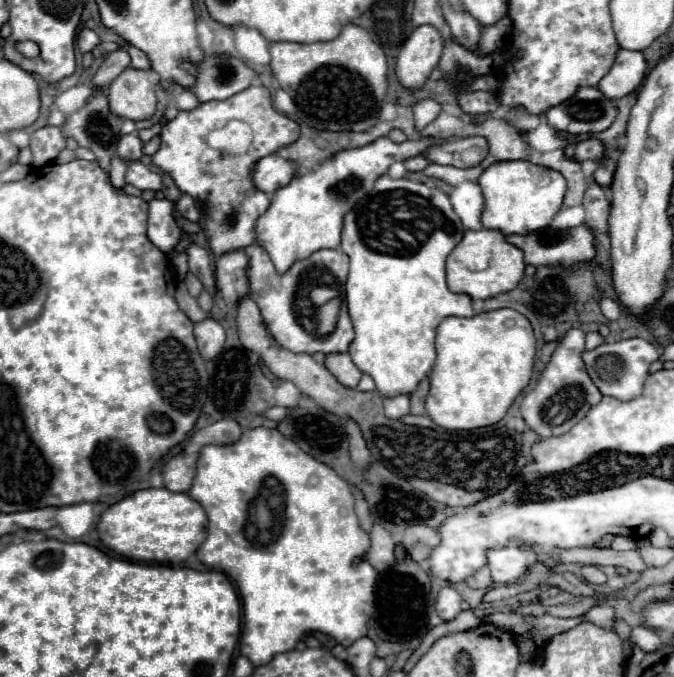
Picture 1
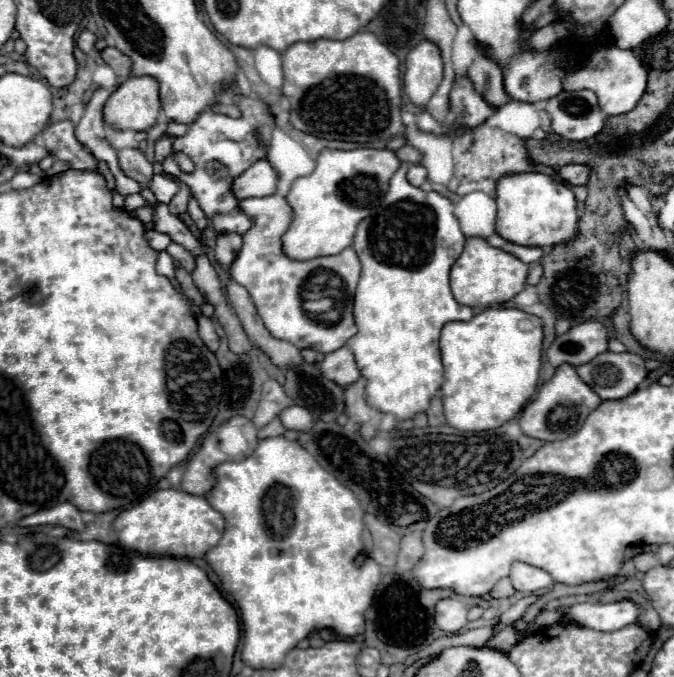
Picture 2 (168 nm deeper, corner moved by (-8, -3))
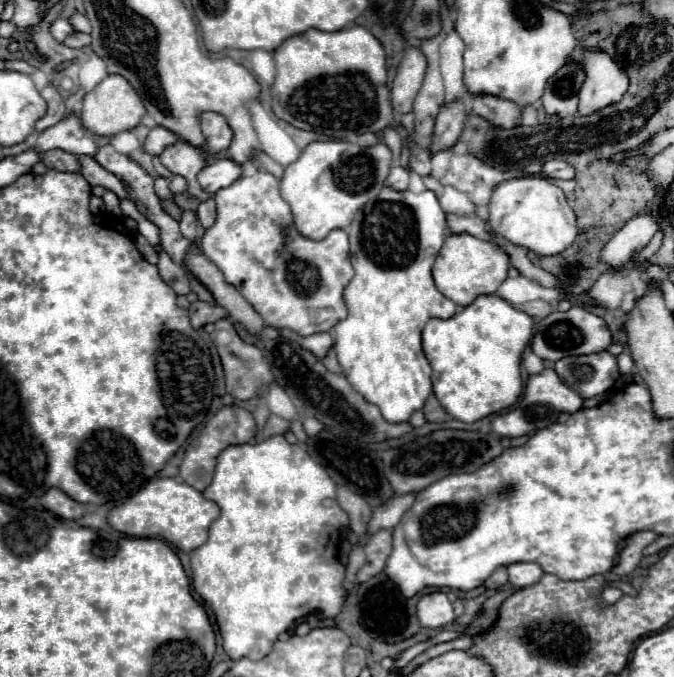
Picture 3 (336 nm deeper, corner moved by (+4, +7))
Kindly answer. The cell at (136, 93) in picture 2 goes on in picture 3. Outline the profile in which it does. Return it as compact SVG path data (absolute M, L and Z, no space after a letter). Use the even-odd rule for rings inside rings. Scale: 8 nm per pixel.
M120 74L106 76L92 92L88 92L84 96L82 118L84 118L84 126L88 126L88 130L92 130L92 134L114 136L118 132L132 130L134 126L138 126L138 122L142 120L144 114L146 114L146 108L140 100L140 96L132 88L132 84Z

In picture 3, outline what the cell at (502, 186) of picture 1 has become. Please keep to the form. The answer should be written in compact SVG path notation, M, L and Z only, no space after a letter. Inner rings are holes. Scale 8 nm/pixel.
M518 176L500 182L490 196L488 224L492 232L510 240L512 244L544 256L560 254L574 242L578 234L576 216L568 206L562 188L552 184L548 178L538 176Z

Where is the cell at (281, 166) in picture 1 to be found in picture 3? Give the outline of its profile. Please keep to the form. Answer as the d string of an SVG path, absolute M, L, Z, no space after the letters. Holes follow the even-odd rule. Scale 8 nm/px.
M218 158L216 162L212 162L212 164L204 166L204 170L200 170L198 182L204 190L208 190L210 194L216 194L220 188L234 184L242 174L244 174L242 164L238 164L230 158Z

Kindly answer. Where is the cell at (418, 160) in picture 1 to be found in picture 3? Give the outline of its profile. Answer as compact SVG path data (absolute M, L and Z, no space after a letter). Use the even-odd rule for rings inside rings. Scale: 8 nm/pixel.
M392 166L386 182L394 190L406 190L408 188L408 178L410 178L410 172L404 166Z

